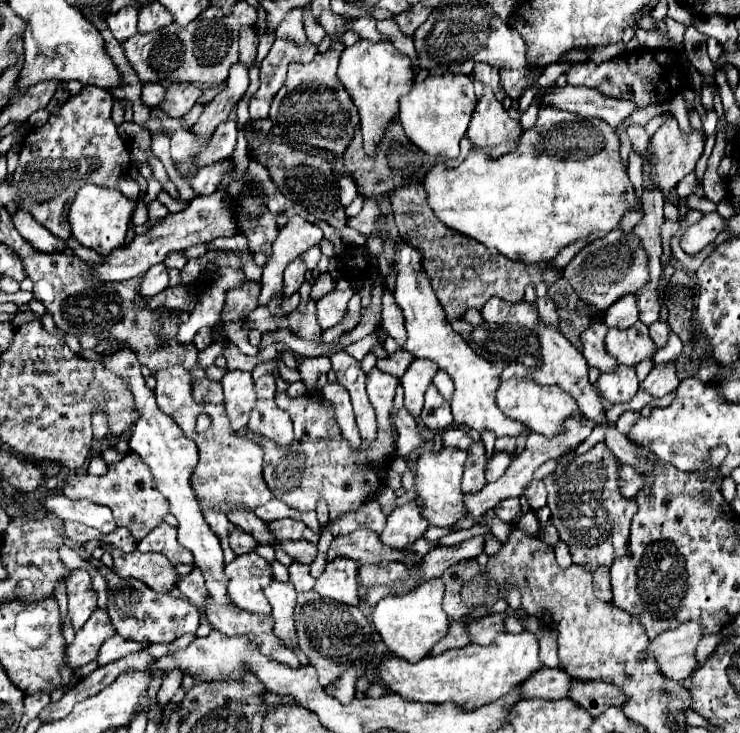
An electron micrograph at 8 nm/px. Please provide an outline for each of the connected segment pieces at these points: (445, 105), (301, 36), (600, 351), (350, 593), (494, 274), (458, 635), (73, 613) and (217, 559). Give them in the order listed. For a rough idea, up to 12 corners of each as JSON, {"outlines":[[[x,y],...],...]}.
{"outlines":[[[462,73],[428,75],[400,97],[406,137],[458,157],[476,95]],[[300,9],[278,25],[276,37],[288,37],[298,47],[306,45]],[[604,321],[582,331],[582,353],[590,367],[616,369],[604,351],[608,327]],[[336,557],[314,591],[358,605],[358,563]],[[422,183],[390,193],[400,237],[424,255],[446,311],[522,301],[558,269],[526,265],[448,229]],[[450,623],[450,631],[438,641],[430,655],[444,649],[468,645],[464,623]],[[86,569],[68,579],[68,617],[82,629],[96,609],[96,593]],[[130,349],[100,355],[134,397],[130,449],[178,519],[208,593],[228,605],[222,547],[190,473],[196,443],[158,409]]]}

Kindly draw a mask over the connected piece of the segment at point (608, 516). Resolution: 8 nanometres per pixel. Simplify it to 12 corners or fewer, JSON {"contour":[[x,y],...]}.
{"contour":[[602,441],[544,479],[560,541],[594,571],[638,505]]}

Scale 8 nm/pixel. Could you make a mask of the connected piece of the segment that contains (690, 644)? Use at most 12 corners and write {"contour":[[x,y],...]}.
{"contour":[[688,621],[648,645],[660,671],[684,683],[698,667],[702,625]]}

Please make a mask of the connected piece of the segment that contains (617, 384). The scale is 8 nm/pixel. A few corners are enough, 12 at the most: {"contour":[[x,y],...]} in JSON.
{"contour":[[632,365],[602,373],[598,391],[610,403],[626,403],[638,391]]}

